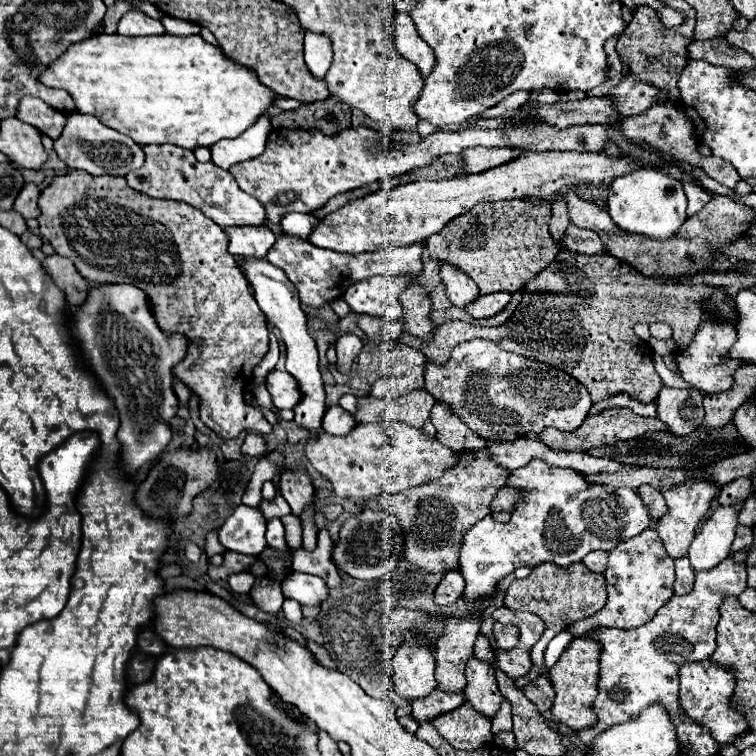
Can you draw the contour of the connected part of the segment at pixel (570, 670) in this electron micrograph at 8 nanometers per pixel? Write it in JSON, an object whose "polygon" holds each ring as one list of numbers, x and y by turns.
{"polygon":[[596,629,588,631,582,637,572,639,572,645,562,653,558,663,548,671,548,679,556,691,556,701,552,707,552,713,556,721,568,725,576,733,584,727,592,727,596,723,596,715,592,713,592,701,596,699,596,683,598,683,598,659,600,659,600,643,592,639,592,633]]}

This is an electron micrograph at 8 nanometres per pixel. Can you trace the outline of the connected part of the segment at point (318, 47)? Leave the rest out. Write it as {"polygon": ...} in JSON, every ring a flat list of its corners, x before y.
{"polygon":[[306,33,304,59,314,77,324,77,332,63,332,43,318,33]]}

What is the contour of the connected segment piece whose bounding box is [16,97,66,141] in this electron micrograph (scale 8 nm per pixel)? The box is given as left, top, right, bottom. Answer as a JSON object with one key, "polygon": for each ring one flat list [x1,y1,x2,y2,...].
{"polygon":[[22,97,20,105,16,107,16,119,36,127,40,133,48,135,52,141,60,137,66,125,66,115,52,109,48,103,40,101,38,97]]}

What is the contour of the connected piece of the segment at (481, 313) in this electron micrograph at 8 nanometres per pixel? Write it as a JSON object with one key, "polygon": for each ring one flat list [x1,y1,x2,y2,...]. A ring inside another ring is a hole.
{"polygon":[[490,293,490,295,480,295,474,303,470,303,466,307,466,313,476,317,476,319,482,319,482,317,494,317,498,315,500,311,506,309,506,305,510,303,512,295,510,293]]}

